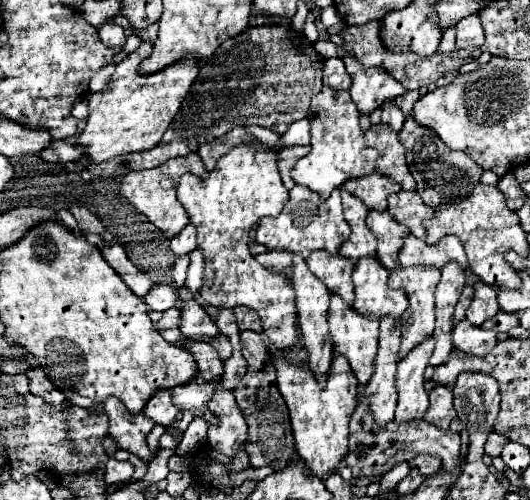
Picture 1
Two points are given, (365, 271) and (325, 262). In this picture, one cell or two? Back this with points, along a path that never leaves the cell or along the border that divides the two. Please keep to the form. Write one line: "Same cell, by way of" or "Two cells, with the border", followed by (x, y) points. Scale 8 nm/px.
Two cells, with the border (353, 306), (355, 301), (355, 293), (352, 273), (355, 269), (355, 262)

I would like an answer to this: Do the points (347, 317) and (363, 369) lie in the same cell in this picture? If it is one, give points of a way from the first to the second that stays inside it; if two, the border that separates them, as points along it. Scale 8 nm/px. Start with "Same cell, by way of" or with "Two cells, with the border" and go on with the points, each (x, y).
Same cell, by way of (360, 366)

